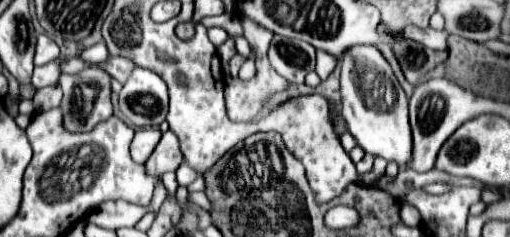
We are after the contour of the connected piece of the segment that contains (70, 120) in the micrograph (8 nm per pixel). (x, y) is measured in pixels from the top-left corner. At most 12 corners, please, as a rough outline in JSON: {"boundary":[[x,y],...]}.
{"boundary":[[61,75],[63,121],[89,131],[113,115],[111,75]]}

